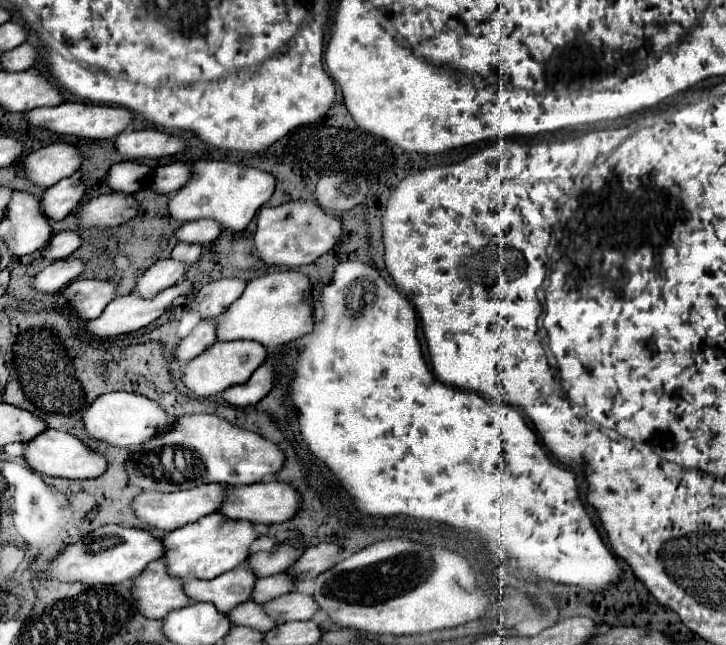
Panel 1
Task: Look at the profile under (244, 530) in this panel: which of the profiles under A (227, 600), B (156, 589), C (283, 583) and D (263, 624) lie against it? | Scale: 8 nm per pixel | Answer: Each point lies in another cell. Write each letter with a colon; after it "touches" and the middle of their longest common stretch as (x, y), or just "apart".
A: touches (215, 576)
B: touches (168, 573)
C: apart
D: apart

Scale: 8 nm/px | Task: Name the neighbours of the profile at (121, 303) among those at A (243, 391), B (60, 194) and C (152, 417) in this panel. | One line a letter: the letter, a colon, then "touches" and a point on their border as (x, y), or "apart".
A: apart
B: apart
C: apart

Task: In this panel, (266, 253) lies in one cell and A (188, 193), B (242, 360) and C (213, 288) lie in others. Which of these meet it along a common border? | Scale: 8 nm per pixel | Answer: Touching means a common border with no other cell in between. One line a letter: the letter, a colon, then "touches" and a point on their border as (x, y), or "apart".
A: touches (259, 209)
B: apart
C: apart

